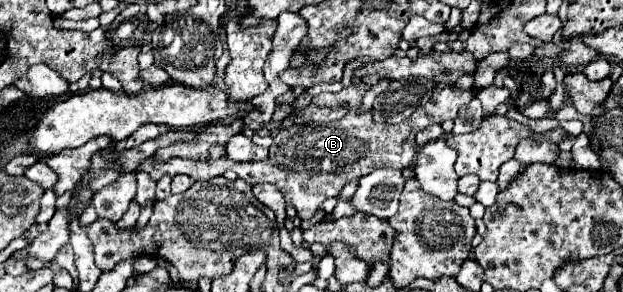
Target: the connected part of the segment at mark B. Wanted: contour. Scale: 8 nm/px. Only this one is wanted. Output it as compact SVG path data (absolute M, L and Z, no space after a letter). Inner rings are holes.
M357 83L357 85L345 87L339 93L321 93L313 97L311 105L347 107L347 115L341 121L333 121L333 123L291 125L287 129L279 129L279 133L273 139L273 145L269 147L267 161L251 161L251 163L237 163L231 159L191 161L191 159L179 159L179 157L161 161L159 157L149 157L133 173L145 171L153 181L159 181L165 175L173 177L179 173L185 173L195 181L209 181L217 175L223 175L225 171L235 171L237 177L245 179L249 185L259 185L259 183L275 185L285 195L285 201L295 207L301 219L311 219L325 199L337 197L337 193L341 191L345 183L359 179L379 167L403 169L403 167L409 167L411 163L415 165L419 155L415 135L427 125L443 123L445 119L455 119L459 109L473 99L471 91L457 91L457 89L445 87L441 91L435 91L425 105L417 107L413 117L405 119L399 125L391 125L391 123L375 123L371 109L367 113L359 113L363 95L367 91L369 91L369 85Z

